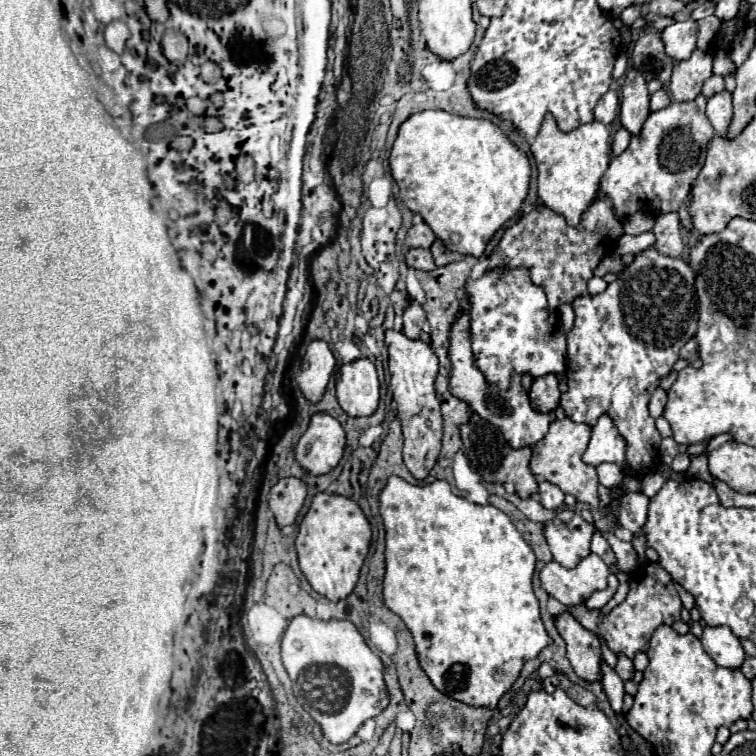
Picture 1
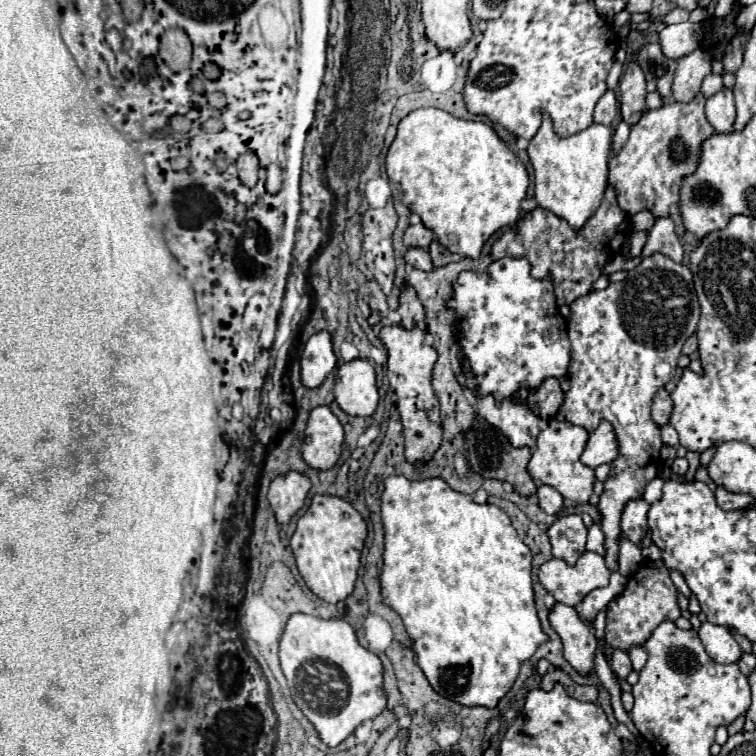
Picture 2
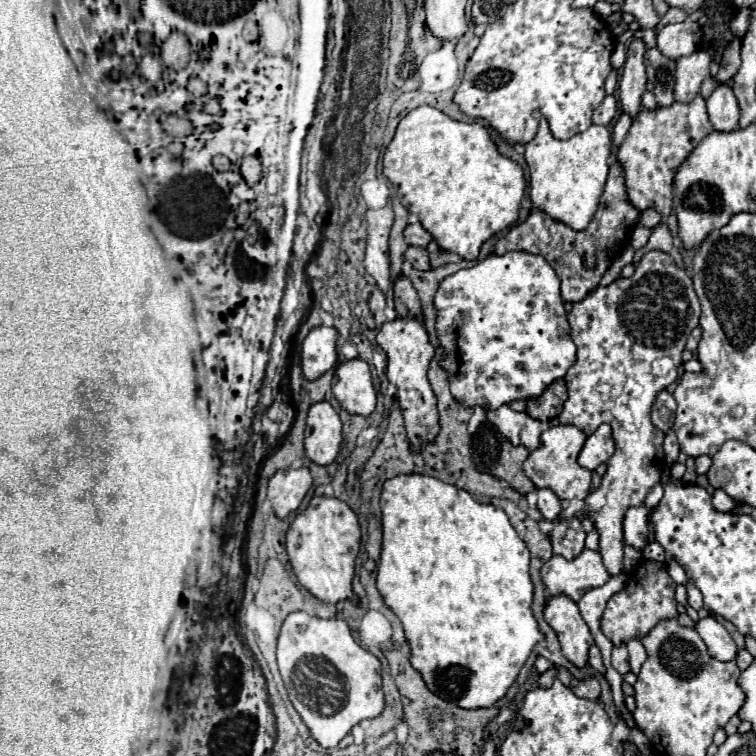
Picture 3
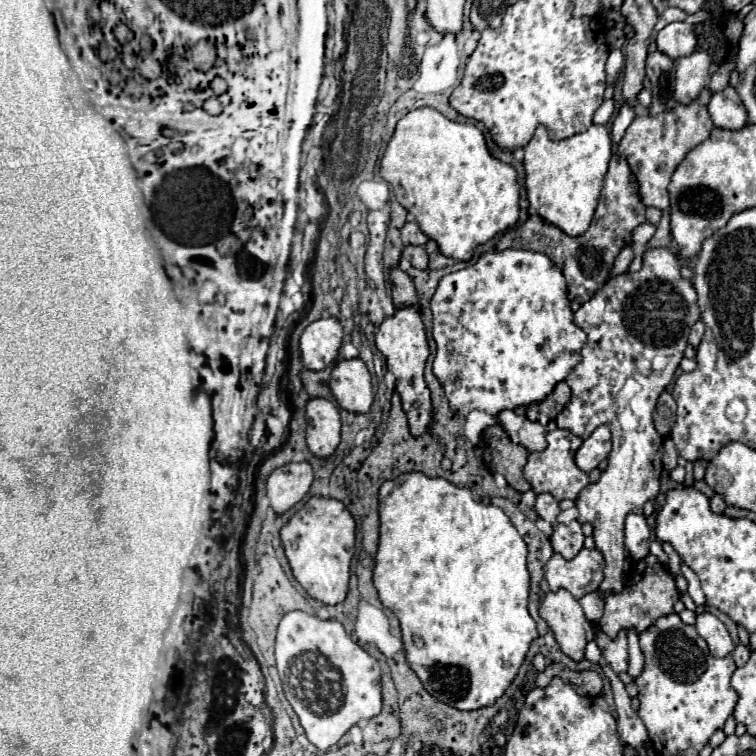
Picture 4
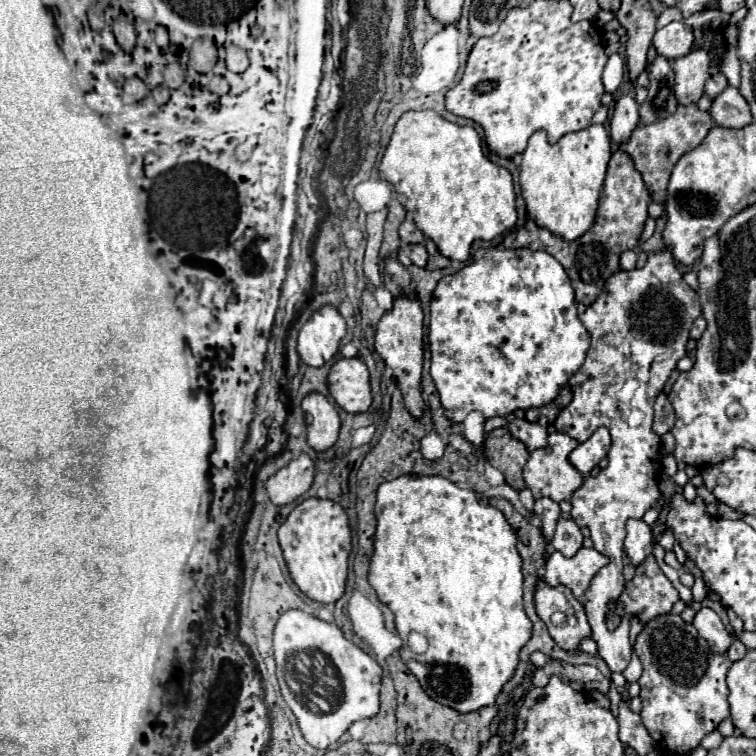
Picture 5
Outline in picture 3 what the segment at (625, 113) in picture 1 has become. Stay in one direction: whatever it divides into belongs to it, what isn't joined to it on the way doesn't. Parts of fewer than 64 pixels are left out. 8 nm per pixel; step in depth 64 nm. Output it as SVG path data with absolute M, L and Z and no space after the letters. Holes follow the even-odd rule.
M634 38L628 52L626 64L620 76L620 104L632 118L640 112L640 98L646 90L646 66L644 66L644 40Z

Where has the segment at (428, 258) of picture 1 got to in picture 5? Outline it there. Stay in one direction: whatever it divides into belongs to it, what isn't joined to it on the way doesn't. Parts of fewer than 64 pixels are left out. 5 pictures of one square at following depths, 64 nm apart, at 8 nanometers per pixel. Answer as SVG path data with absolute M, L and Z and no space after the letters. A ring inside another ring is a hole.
M404 244L402 246L402 254L408 256L412 260L412 264L424 268L426 266L426 260L428 260L428 254L426 254L426 248L422 244Z

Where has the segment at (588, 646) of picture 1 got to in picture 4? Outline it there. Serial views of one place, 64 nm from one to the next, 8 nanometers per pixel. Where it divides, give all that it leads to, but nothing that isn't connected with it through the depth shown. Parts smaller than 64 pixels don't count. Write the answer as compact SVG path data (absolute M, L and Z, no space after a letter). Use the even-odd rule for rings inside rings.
M564 588L546 592L540 600L540 616L554 632L562 652L572 660L582 660L586 644L594 640L594 630L580 602L570 592L564 592Z

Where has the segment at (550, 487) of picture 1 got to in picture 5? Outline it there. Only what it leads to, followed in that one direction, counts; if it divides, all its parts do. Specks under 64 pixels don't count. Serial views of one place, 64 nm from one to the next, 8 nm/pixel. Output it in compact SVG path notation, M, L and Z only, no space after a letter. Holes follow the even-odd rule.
M540 498L534 504L534 514L542 520L542 534L544 534L546 542L550 542L554 536L556 522L560 518L560 506L550 498Z

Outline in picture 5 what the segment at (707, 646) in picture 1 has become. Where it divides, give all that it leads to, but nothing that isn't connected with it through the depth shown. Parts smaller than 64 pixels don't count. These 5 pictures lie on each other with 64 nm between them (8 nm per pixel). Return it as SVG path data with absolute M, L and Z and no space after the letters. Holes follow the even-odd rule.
M700 608L694 616L694 622L692 622L698 630L698 634L710 644L712 652L726 652L730 642L732 642L732 636L728 634L728 630L724 628L720 616L712 610L712 608Z

